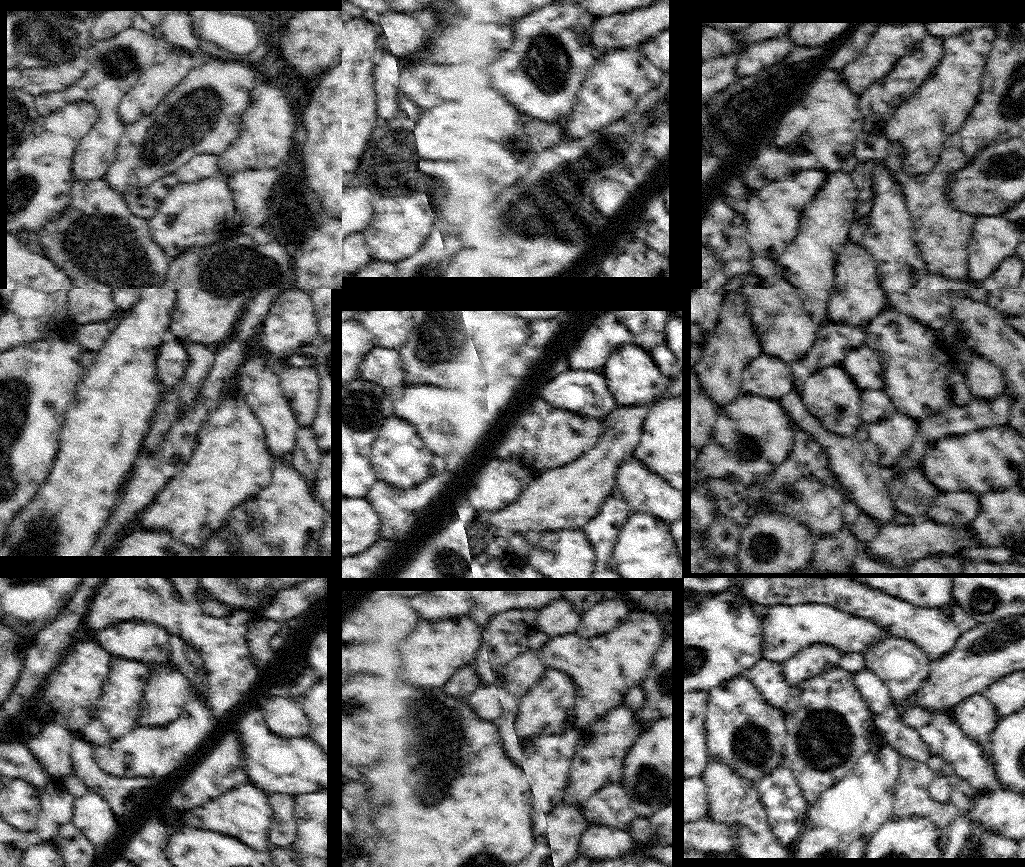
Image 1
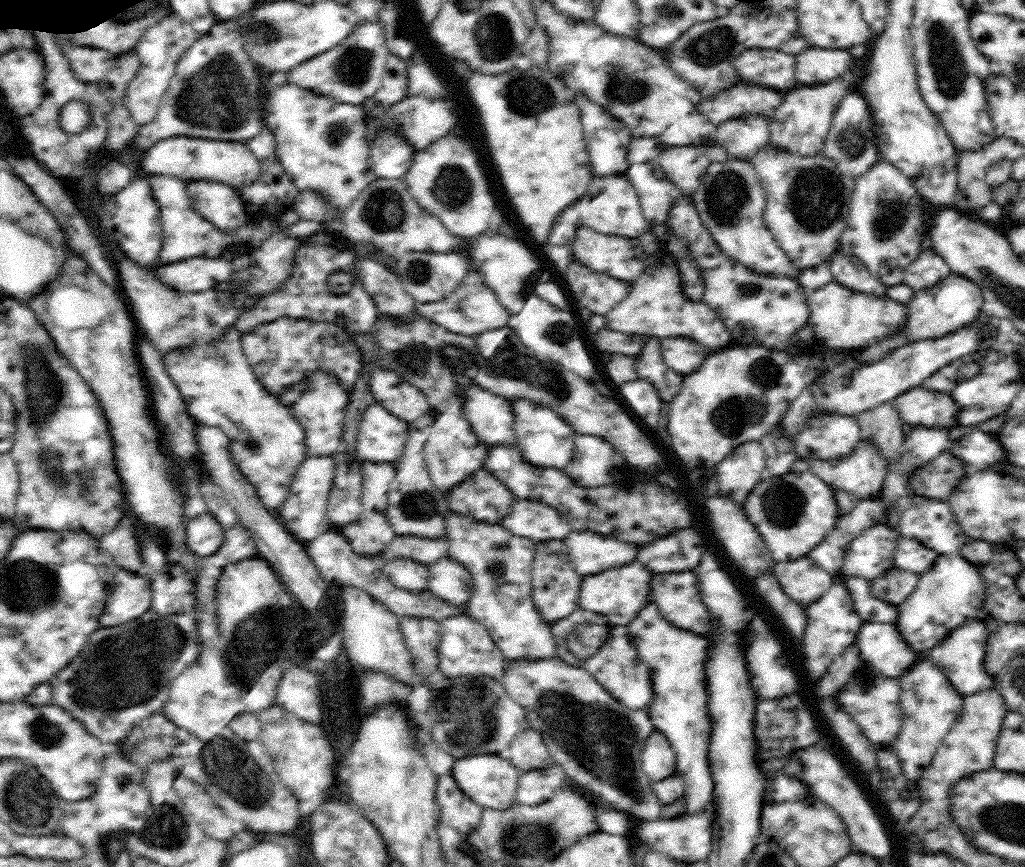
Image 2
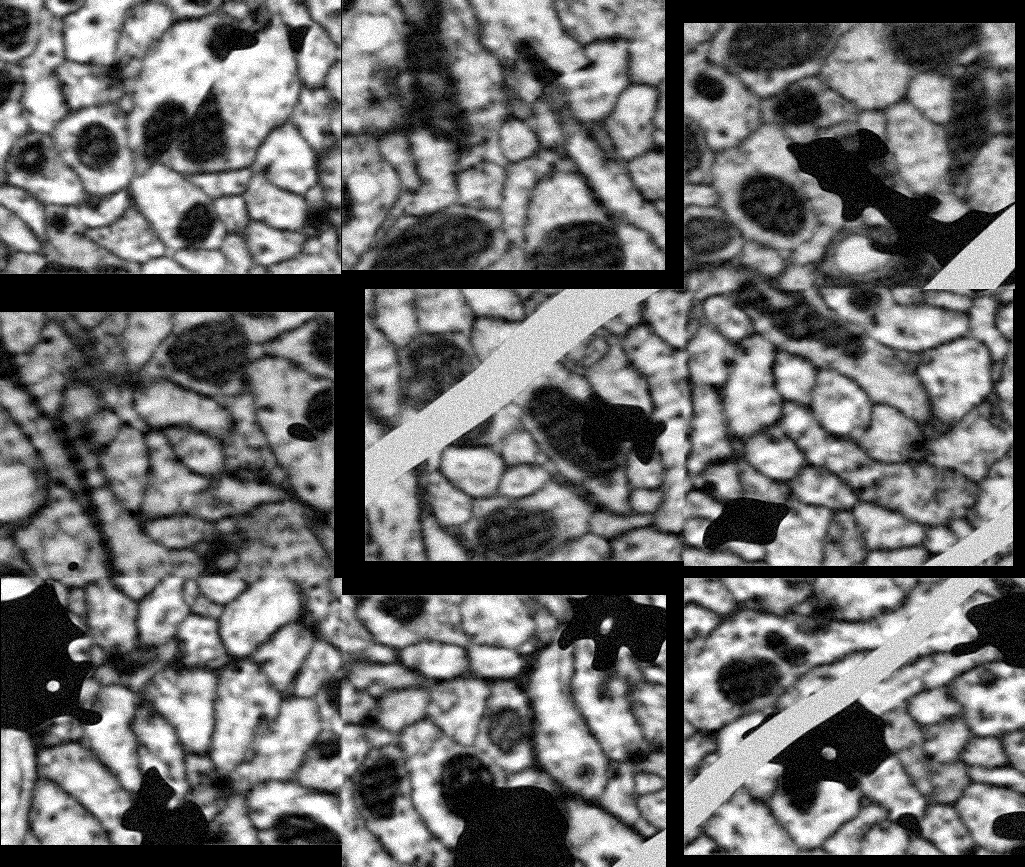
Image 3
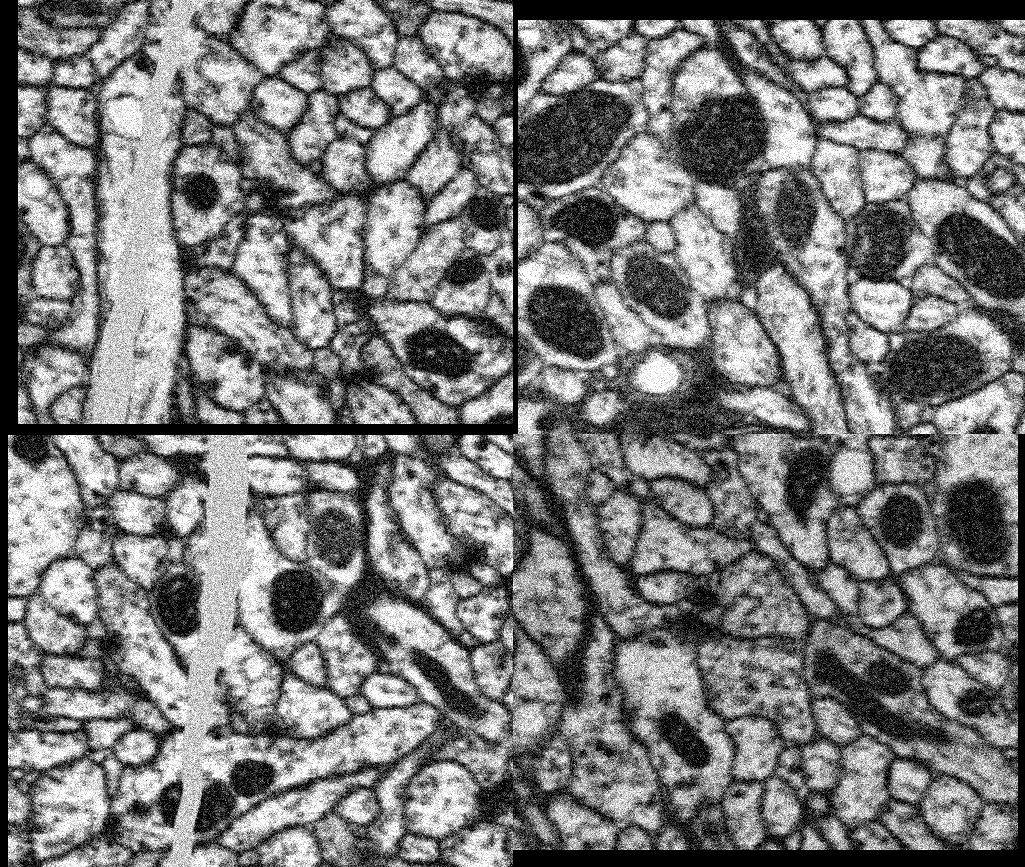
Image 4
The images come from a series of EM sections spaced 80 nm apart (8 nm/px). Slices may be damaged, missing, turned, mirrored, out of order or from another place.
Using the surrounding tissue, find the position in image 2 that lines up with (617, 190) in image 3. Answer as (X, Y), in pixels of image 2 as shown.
(300, 574)

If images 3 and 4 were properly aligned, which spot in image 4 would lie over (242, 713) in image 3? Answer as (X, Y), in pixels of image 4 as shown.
(390, 237)

